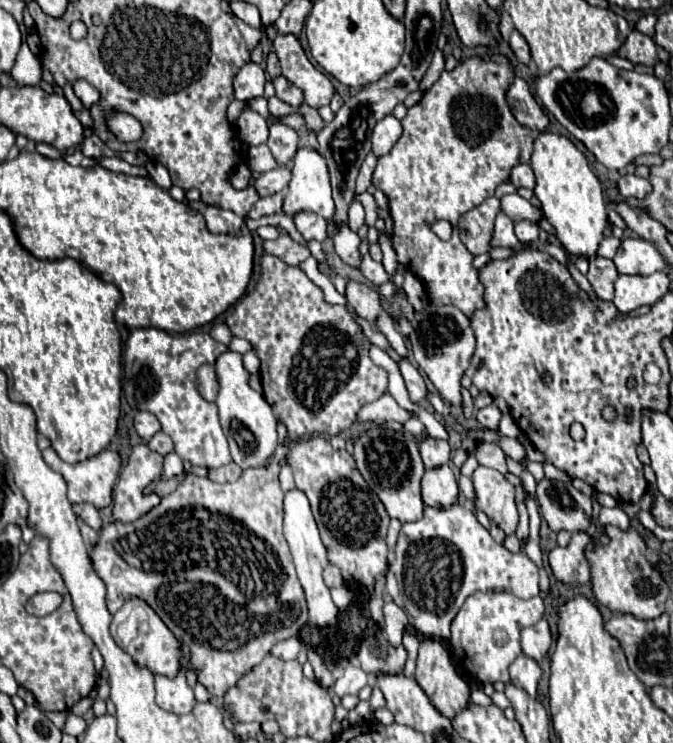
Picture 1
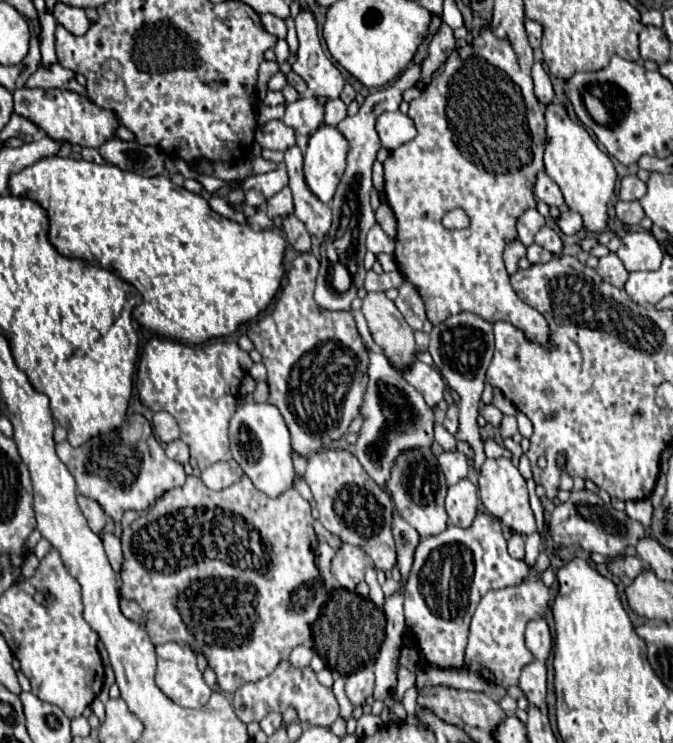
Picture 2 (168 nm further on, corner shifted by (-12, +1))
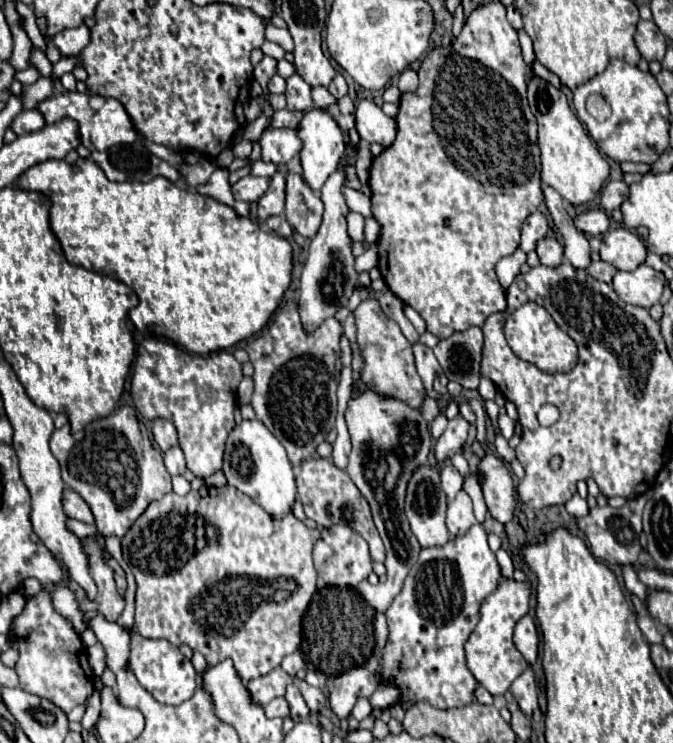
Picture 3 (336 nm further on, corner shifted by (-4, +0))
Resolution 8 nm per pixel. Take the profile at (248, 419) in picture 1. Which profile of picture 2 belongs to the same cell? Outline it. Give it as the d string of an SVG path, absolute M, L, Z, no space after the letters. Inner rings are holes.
M252 398L238 400L238 408L230 418L230 448L234 460L254 486L270 498L276 498L294 486L294 468L290 458L290 432L280 416L280 410L268 402L254 402Z

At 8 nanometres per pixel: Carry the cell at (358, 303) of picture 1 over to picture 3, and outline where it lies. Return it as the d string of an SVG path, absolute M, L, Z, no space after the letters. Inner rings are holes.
M374 297L362 301L358 309L354 311L354 317L356 317L356 343L364 357L364 369L360 371L358 381L352 385L352 397L362 393L364 389L372 389L374 393L380 393L382 397L396 397L404 401L408 407L420 411L426 391L414 367L414 355L410 353L412 345L402 335L398 323L384 315L378 299Z

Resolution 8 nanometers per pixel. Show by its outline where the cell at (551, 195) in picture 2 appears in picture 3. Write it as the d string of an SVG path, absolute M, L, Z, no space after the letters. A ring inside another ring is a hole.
M542 185L542 189L544 189L546 205L548 205L548 211L550 211L552 219L554 219L554 225L558 227L558 231L564 237L564 257L576 269L588 269L588 265L590 265L590 245L588 245L588 239L584 237L584 233L580 233L576 229L574 221L566 213L566 209L562 205L562 197L548 185Z

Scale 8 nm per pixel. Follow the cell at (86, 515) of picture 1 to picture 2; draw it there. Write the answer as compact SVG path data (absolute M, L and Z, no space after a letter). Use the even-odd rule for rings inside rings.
M78 496L78 504L80 504L80 508L82 508L82 512L84 512L86 520L88 520L90 530L100 534L104 530L104 526L106 526L106 514L100 508L100 504L96 500L92 500L92 498L86 498L86 496Z

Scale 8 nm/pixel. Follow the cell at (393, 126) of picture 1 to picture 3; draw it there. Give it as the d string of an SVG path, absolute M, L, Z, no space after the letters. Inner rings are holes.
M362 99L356 107L356 131L368 143L390 147L396 137L396 121L388 117L374 101Z

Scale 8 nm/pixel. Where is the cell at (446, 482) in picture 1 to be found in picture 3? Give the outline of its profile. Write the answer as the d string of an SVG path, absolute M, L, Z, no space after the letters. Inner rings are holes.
M460 491L454 501L448 503L448 517L446 525L452 537L464 535L472 525L476 523L474 513L472 513L472 501L466 491Z

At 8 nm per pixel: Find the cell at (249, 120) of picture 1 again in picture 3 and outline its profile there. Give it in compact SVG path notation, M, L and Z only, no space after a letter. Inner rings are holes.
M266 129L260 137L262 161L274 165L286 165L300 153L300 137L292 129Z

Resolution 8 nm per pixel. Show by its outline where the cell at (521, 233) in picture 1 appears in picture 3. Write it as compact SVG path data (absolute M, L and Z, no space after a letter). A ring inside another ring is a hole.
M548 235L548 237L544 237L544 239L538 243L536 253L538 253L540 261L542 261L546 267L556 267L556 265L562 263L564 249L562 249L562 245L560 245L552 235Z

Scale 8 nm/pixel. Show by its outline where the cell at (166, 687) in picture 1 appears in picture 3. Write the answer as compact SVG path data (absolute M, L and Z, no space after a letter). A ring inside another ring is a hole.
M132 633L132 645L130 645L130 659L126 665L128 671L132 671L138 679L138 683L160 703L164 705L180 705L182 701L190 699L196 689L196 671L186 659L178 647L170 645L164 639L146 639L140 637L140 633Z

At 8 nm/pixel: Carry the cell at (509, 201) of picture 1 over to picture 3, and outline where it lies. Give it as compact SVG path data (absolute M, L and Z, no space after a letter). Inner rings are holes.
M594 209L594 211L580 213L574 219L574 225L586 235L604 235L610 227L610 219L602 209Z

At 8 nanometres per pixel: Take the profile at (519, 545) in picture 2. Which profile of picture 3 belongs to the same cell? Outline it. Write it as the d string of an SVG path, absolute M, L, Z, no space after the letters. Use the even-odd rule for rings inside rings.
M498 549L496 551L496 559L498 559L498 565L500 565L500 571L502 571L502 579L512 579L512 559L510 555L504 551L504 549Z

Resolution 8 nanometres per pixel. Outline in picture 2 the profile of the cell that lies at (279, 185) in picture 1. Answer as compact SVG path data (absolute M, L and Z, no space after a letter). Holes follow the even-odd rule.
M284 166L268 172L268 174L254 174L242 182L242 190L246 194L246 204L262 206L268 198L272 198L280 188L288 186L288 172Z

